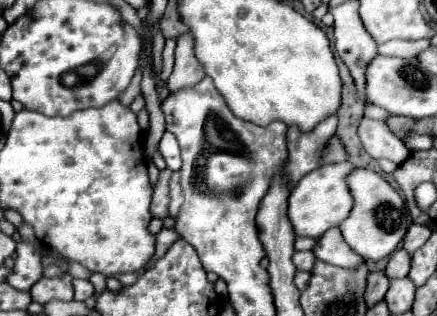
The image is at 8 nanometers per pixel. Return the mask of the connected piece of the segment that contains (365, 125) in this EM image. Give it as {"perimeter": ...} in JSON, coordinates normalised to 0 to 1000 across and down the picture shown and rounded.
{"perimeter":[[[828,373],[824,399],[819,399],[819,437],[824,437],[833,475],[860,506],[865,500],[888,500],[902,519],[915,519],[938,487],[938,475],[924,462],[924,449],[915,437],[906,437],[888,411],[888,399],[870,380]]]}

